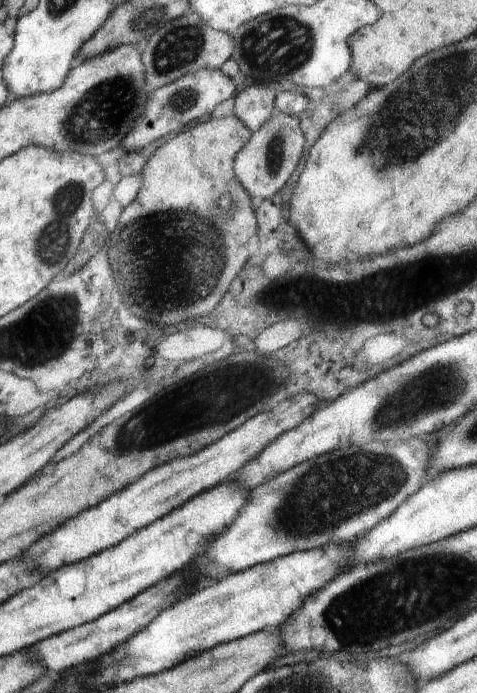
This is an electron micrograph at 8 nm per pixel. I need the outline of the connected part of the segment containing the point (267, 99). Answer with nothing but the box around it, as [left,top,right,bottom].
[234,82,278,133]

